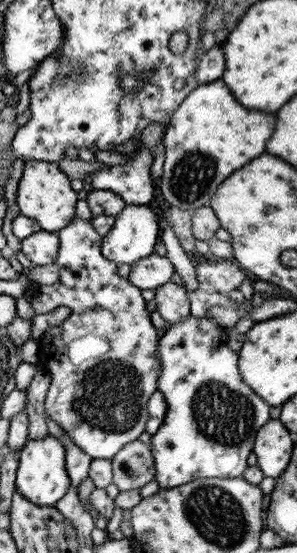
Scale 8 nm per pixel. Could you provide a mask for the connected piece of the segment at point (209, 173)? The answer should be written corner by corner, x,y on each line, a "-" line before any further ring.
221,82
198,84
177,107
168,122
165,134
165,160
159,183
159,193
171,207
182,208
191,212
202,206
210,206
210,200
220,184
235,170
249,164
253,158
265,152
265,142
271,138
275,128
275,116
243,108
229,88

